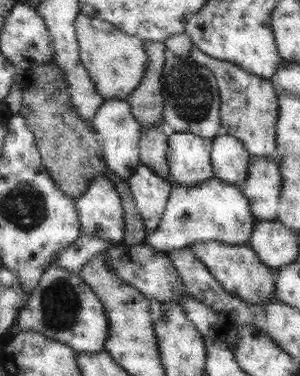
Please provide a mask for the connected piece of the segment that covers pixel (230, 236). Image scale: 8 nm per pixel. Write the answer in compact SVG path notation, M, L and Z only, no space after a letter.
M213 176L193 187L172 183L170 190L157 229L147 233L144 239L152 250L166 253L172 249L186 248L196 241L220 241L231 245L249 243L257 220L252 214L249 200L244 196L242 187Z

